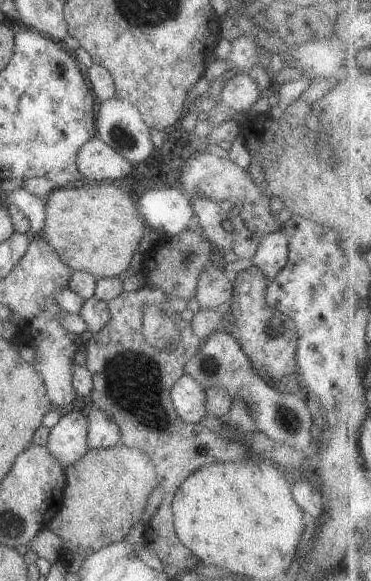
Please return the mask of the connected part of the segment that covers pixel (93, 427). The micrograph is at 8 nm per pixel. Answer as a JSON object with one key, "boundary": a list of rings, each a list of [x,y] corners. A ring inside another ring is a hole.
{"boundary":[[[91,407],[87,418],[88,449],[112,448],[120,444],[120,431],[116,423],[99,408]]]}

